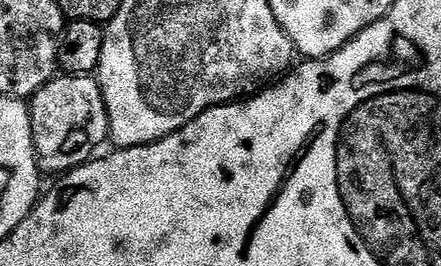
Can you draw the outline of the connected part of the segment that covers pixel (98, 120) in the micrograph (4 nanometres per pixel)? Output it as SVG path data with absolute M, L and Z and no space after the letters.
M95 75L53 76L42 90L35 92L28 104L30 126L34 138L36 164L41 173L63 174L80 164L87 164L101 151L100 147L110 140L106 102Z

